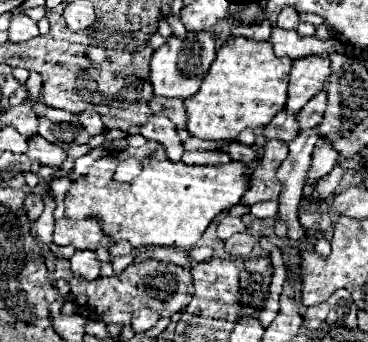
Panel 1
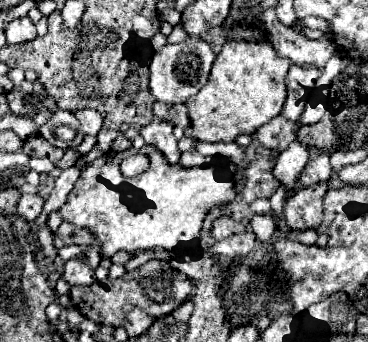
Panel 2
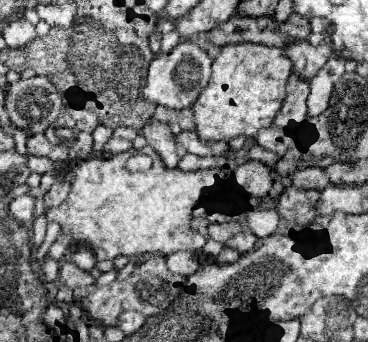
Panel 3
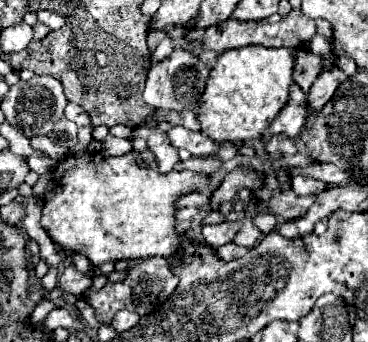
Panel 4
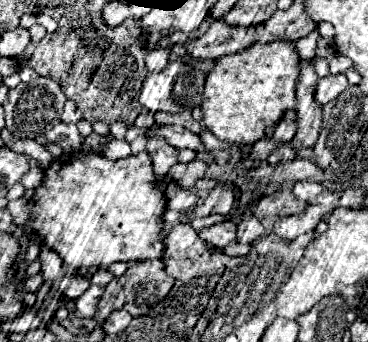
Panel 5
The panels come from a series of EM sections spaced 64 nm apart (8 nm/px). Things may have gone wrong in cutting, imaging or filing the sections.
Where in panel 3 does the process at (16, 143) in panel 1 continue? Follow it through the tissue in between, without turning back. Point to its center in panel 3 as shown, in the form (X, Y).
(0, 140)

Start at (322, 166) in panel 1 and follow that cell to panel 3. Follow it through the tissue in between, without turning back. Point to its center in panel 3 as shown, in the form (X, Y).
(312, 178)

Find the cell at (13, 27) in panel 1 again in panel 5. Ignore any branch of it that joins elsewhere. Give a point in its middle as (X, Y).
(12, 44)

